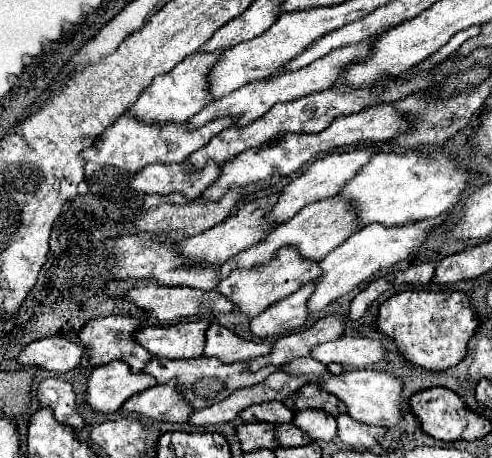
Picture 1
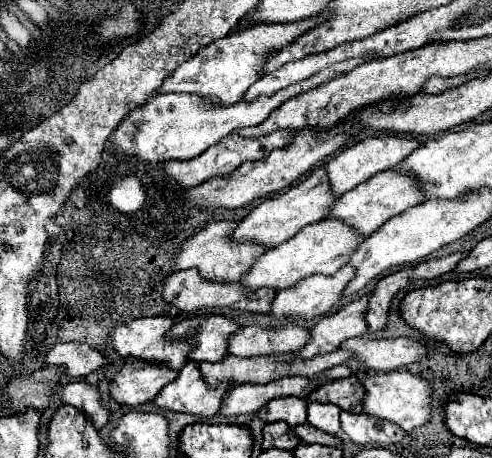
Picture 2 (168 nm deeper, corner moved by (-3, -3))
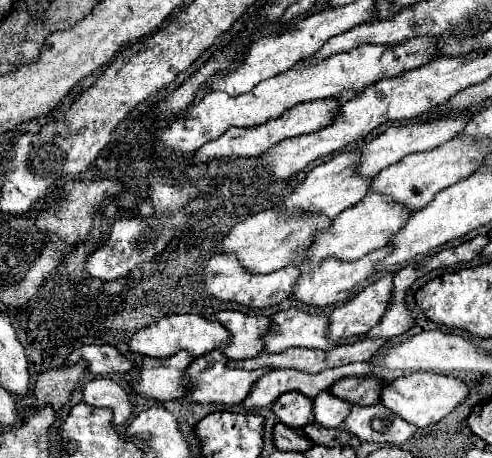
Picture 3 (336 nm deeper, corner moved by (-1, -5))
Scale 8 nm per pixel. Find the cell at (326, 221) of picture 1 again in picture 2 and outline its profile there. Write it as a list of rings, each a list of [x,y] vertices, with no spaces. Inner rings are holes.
[[[385,170],[385,172],[375,174],[367,182],[359,184],[355,190],[345,192],[335,202],[335,206],[331,208],[329,218],[341,218],[349,226],[357,228],[363,236],[369,236],[379,226],[383,226],[389,218],[393,218],[393,216],[397,216],[397,214],[421,204],[421,200],[423,200],[421,184],[411,174],[405,174],[403,170]]]

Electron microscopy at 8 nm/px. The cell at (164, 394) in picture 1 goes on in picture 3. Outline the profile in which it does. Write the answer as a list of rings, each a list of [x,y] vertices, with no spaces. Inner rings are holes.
[[[211,350],[199,358],[195,358],[191,362],[191,366],[187,368],[185,378],[193,384],[187,392],[187,400],[189,402],[197,402],[197,404],[239,404],[245,400],[247,392],[251,390],[251,386],[259,380],[259,376],[263,376],[267,370],[237,370],[237,368],[227,368],[227,358],[223,356],[221,350]]]

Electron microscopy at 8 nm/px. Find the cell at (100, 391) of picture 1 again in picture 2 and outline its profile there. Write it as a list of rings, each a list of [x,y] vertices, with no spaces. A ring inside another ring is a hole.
[[[127,358],[123,368],[117,372],[117,376],[111,382],[111,396],[119,404],[137,406],[151,402],[163,386],[173,382],[177,378],[179,370],[157,366],[145,360]]]

